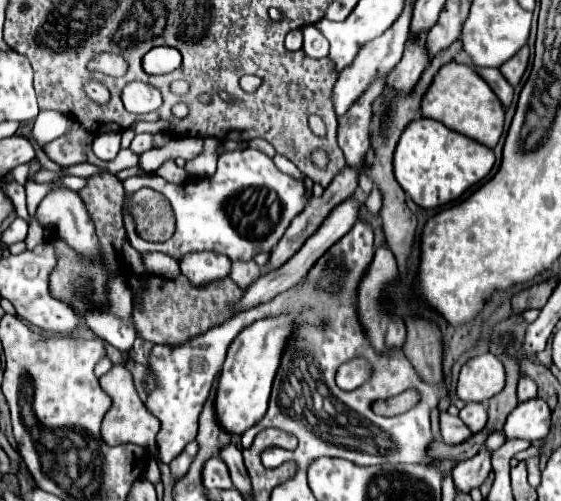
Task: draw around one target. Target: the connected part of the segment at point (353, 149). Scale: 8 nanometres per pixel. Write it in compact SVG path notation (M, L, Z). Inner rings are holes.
M384 77L374 81L370 89L356 101L350 111L338 121L338 143L344 151L346 163L356 167L362 165L366 151L370 149L370 121L372 121L372 105L382 95Z

